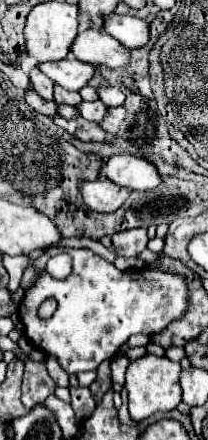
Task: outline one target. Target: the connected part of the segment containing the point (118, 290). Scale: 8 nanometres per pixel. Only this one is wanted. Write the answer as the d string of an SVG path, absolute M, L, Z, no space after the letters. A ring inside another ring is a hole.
M65 249L73 257L73 271L67 279L53 279L51 275L45 273L45 263L49 261L49 251L39 255L33 261L35 271L39 271L39 279L35 281L33 287L25 291L25 297L19 305L19 317L25 325L25 333L31 339L31 343L43 351L47 357L55 357L59 365L71 375L71 373L81 373L81 371L91 371L97 369L101 361L113 359L117 349L137 333L143 335L153 335L165 329L171 321L179 319L183 311L187 309L187 285L183 275L175 273L163 273L155 269L139 269L139 271L119 271L113 263L105 261L103 257L95 255L91 249ZM45 299L57 299L57 309L51 319L39 319L37 309L41 301Z

